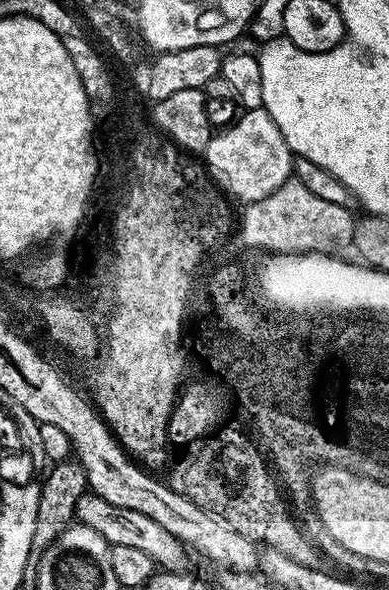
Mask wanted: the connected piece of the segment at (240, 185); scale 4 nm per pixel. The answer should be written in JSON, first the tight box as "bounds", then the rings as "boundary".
{"bounds":[203,107,295,205],"boundary":[[[264,107],[245,111],[242,116],[230,131],[218,130],[214,134],[205,147],[203,159],[218,176],[225,178],[228,194],[238,195],[242,204],[248,205],[275,193],[291,179],[295,156]]]}

